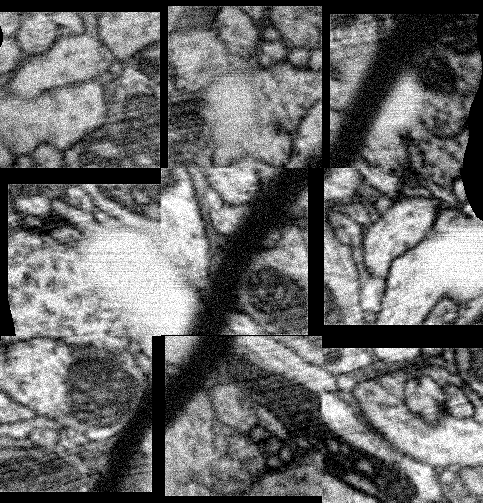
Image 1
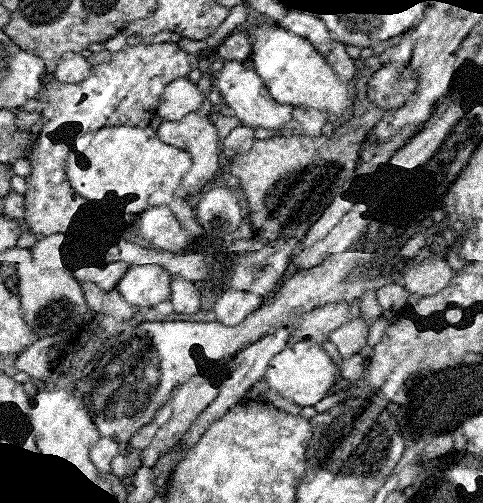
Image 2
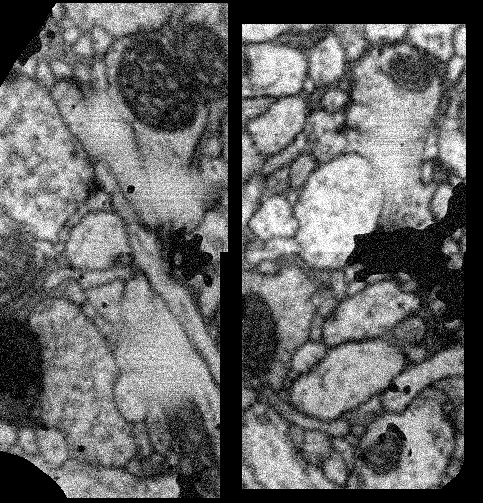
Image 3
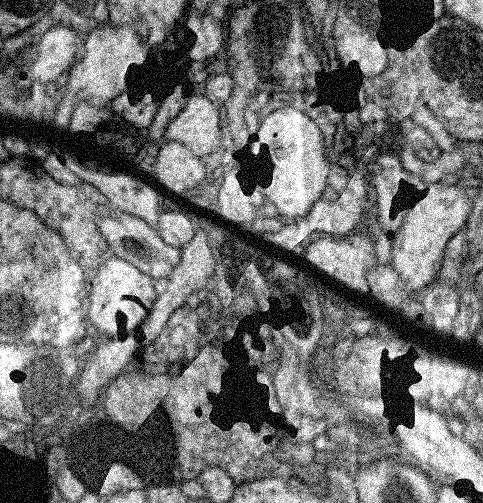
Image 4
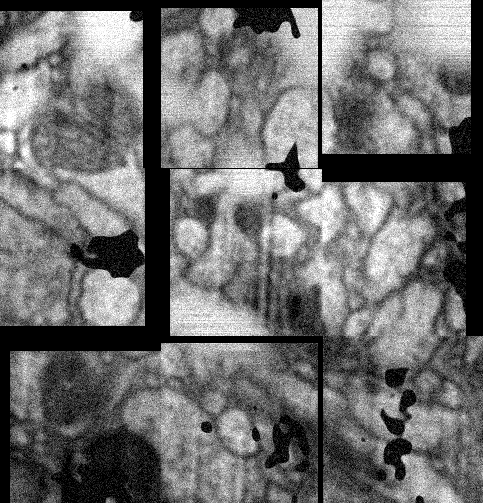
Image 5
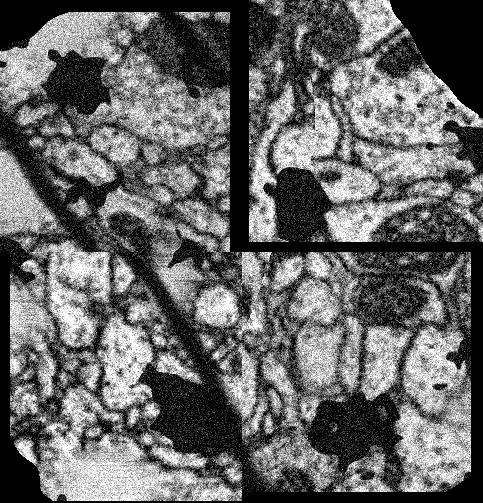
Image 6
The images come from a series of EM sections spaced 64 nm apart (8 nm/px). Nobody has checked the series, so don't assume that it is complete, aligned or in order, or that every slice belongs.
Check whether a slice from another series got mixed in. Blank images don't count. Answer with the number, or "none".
none

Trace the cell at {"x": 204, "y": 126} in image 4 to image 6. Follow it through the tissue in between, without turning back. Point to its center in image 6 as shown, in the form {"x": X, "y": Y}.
{"x": 315, "y": 348}

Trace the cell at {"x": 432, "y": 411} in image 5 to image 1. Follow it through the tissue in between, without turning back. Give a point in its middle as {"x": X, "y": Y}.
{"x": 468, "y": 442}

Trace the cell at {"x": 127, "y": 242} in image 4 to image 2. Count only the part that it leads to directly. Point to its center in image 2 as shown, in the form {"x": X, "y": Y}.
{"x": 196, "y": 394}

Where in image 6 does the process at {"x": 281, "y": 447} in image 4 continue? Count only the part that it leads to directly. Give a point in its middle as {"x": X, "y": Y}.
{"x": 50, "y": 127}

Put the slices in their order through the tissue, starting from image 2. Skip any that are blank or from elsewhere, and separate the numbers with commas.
2, 1, 3, 5, 6, 4

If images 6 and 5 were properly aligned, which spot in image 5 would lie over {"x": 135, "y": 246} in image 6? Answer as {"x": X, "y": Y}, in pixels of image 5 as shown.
{"x": 293, "y": 330}

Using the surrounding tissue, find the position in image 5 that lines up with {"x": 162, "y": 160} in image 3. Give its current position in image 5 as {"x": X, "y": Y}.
{"x": 120, "y": 193}

